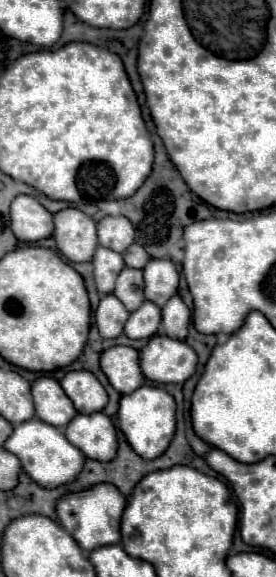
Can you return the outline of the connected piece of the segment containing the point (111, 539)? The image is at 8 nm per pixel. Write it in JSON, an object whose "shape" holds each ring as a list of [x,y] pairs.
{"shape":[[[96,484],[90,490],[62,498],[56,506],[56,514],[58,514],[62,528],[70,536],[74,536],[74,540],[82,546],[82,550],[92,552],[98,546],[120,542],[120,518],[122,518],[124,508],[126,508],[126,498],[120,494],[116,486]]]}

